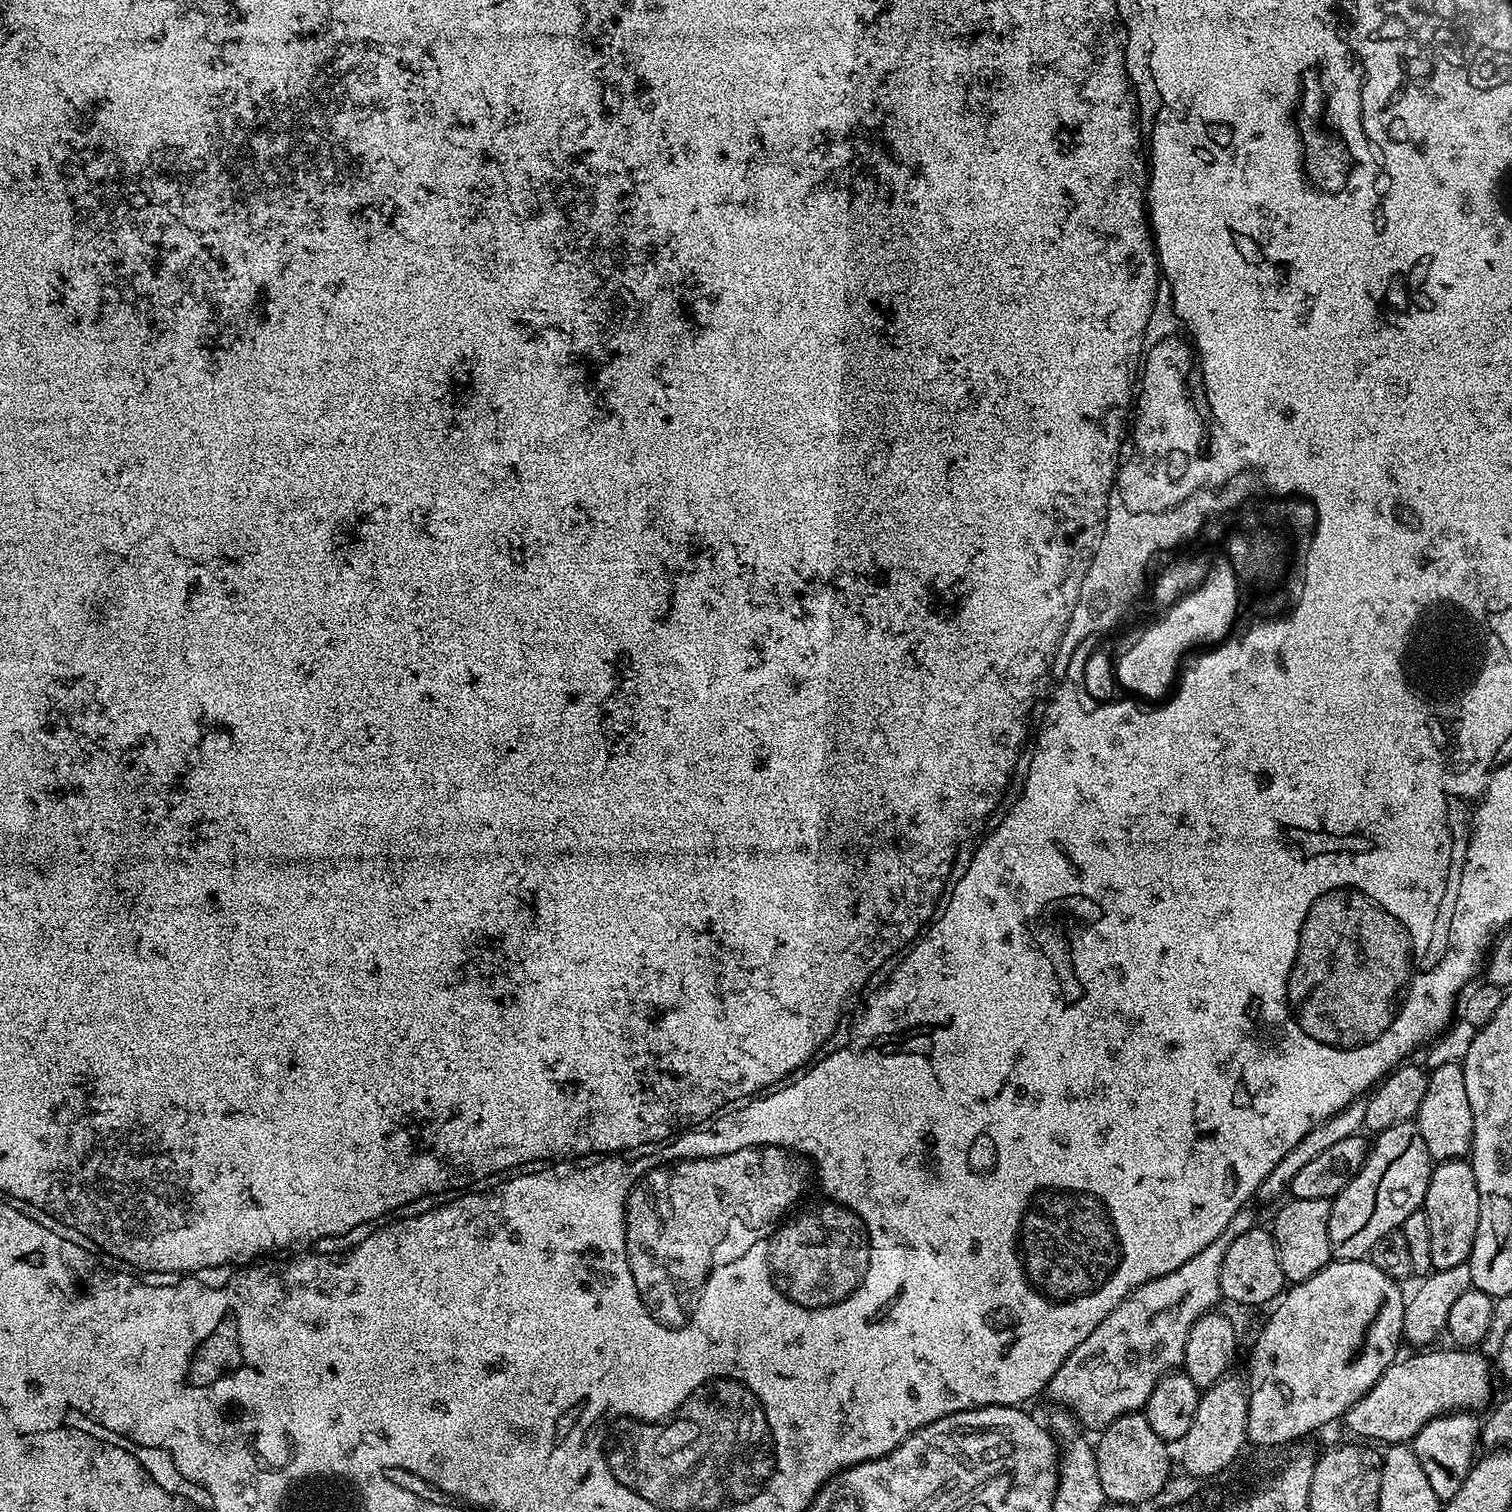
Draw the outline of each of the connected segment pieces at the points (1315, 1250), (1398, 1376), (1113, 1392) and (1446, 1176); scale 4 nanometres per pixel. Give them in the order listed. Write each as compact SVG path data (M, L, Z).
M1302 1198L1301 1200L1289 1199L1288 1204L1281 1203L1280 1209L1276 1212L1276 1221L1270 1224L1272 1237L1276 1239L1276 1249L1278 1250L1278 1262L1282 1262L1282 1274L1289 1285L1302 1282L1318 1270L1322 1270L1333 1259L1330 1250L1330 1214L1332 1213L1332 1201L1322 1198Z
M1447 1346L1448 1348L1440 1348L1437 1352L1428 1352L1432 1350L1420 1350L1417 1356L1408 1356L1405 1358L1397 1358L1397 1360L1388 1367L1382 1374L1382 1378L1378 1378L1378 1382L1374 1382L1374 1386L1370 1386L1370 1390L1366 1394L1362 1394L1362 1398L1358 1398L1358 1402L1354 1402L1354 1406L1350 1406L1347 1412L1342 1417L1342 1424L1345 1424L1350 1431L1353 1432L1353 1437L1363 1438L1368 1442L1376 1442L1372 1440L1381 1440L1381 1445L1391 1446L1394 1444L1408 1444L1418 1434L1418 1430L1422 1430L1422 1426L1426 1426L1426 1422L1430 1422L1439 1416L1446 1416L1449 1412L1457 1410L1480 1410L1484 1403L1492 1396L1492 1376L1494 1380L1494 1368L1490 1363L1489 1357L1481 1354L1476 1350L1465 1350L1459 1346Z
M1252 1206L1239 1208L1234 1218L1230 1218L1230 1226L1226 1226L1226 1230L1222 1230L1222 1234L1218 1234L1218 1238L1214 1238L1214 1242L1210 1242L1206 1250L1194 1254L1194 1258L1178 1266L1178 1270L1162 1278L1154 1278L1134 1289L1113 1312L1102 1318L1094 1334L1090 1334L1086 1342L1077 1346L1074 1354L1066 1358L1066 1362L1062 1362L1058 1374L1054 1374L1054 1378L1048 1384L1047 1395L1052 1395L1060 1403L1057 1405L1071 1412L1083 1427L1085 1424L1088 1428L1096 1428L1095 1430L1103 1430L1110 1426L1110 1422L1131 1412L1141 1411L1156 1383L1183 1365L1186 1338L1190 1338L1190 1328L1194 1326L1194 1322L1198 1322L1198 1318L1204 1312L1213 1311L1219 1305L1216 1303L1221 1303L1218 1274L1222 1274L1222 1258L1226 1258L1230 1242L1246 1234L1246 1230L1257 1227L1257 1224L1256 1212Z
M1467 1159L1442 1160L1433 1167L1422 1211L1430 1222L1430 1262L1433 1269L1450 1270L1450 1266L1468 1263L1478 1234L1480 1195L1474 1170Z

